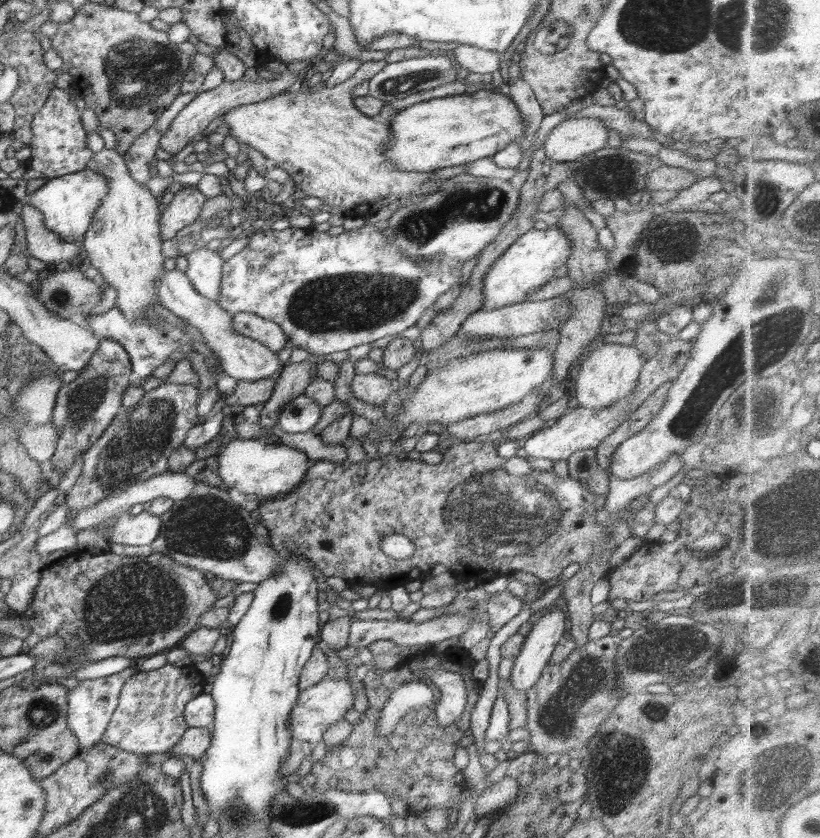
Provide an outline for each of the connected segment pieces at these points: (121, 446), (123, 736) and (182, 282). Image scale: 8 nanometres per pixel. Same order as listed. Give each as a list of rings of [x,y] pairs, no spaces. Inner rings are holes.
[[[162,382],[161,385],[146,391],[135,406],[122,405],[118,408],[116,422],[118,428],[114,432],[105,432],[82,456],[82,472],[74,483],[72,491],[64,494],[62,500],[70,510],[80,510],[101,502],[114,491],[125,490],[126,486],[134,482],[150,478],[155,474],[162,474],[168,469],[168,461],[174,450],[185,442],[186,433],[198,421],[197,401],[199,400],[198,388],[190,384],[175,384]]]
[[[193,662],[184,665],[167,663],[155,670],[138,670],[126,679],[119,695],[118,707],[101,742],[144,756],[168,753],[189,728],[183,718],[185,707],[203,694],[206,684],[207,678]]]
[[[161,270],[157,278],[157,286],[154,286],[157,300],[180,317],[183,321],[202,332],[204,343],[218,357],[219,363],[226,375],[239,380],[254,381],[260,378],[272,378],[278,376],[283,370],[283,363],[276,353],[254,341],[234,332],[232,315],[224,310],[216,301],[201,296],[192,285],[192,282],[180,270]]]

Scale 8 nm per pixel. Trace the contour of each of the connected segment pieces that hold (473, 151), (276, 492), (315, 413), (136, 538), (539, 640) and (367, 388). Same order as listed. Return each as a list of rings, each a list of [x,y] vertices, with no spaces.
[[[479,89],[470,94],[433,98],[396,112],[389,122],[390,139],[384,154],[398,170],[434,172],[467,165],[504,150],[512,141],[521,142],[526,124],[516,102],[505,93]]]
[[[235,439],[218,450],[218,476],[228,489],[255,494],[259,499],[276,498],[296,491],[306,480],[311,466],[306,453],[283,444],[267,444],[257,439]]]
[[[308,395],[290,399],[278,414],[278,424],[288,434],[310,432],[323,416],[323,407]]]
[[[147,510],[138,515],[132,515],[130,511],[120,513],[117,522],[108,525],[108,542],[126,544],[126,546],[151,545],[160,529],[162,520],[159,516],[150,514]]]
[[[555,605],[533,618],[533,627],[525,636],[522,650],[516,655],[511,671],[510,680],[517,690],[526,692],[540,679],[566,632],[566,614]]]
[[[376,373],[355,374],[351,378],[353,395],[368,403],[383,405],[396,389],[396,383]]]

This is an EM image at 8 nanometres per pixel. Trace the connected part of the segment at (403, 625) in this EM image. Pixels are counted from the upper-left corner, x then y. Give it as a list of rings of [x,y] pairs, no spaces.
[[[470,611],[466,613],[460,613],[458,615],[446,615],[446,617],[434,617],[428,621],[422,623],[416,623],[413,621],[402,620],[359,620],[352,619],[352,624],[350,624],[349,630],[349,641],[348,646],[352,648],[366,648],[372,642],[378,640],[390,640],[398,646],[408,646],[412,649],[416,645],[429,645],[432,648],[436,644],[442,642],[443,640],[448,640],[452,636],[459,636],[464,634],[466,630],[470,628]]]

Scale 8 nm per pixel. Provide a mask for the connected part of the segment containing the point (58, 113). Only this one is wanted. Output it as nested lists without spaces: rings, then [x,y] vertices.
[[[52,87],[46,104],[30,122],[30,134],[34,135],[34,138],[27,145],[31,150],[31,156],[24,168],[38,170],[42,174],[46,174],[48,179],[84,170],[94,152],[86,141],[88,134],[80,117],[81,112],[78,111],[76,105],[72,104],[68,91]]]

